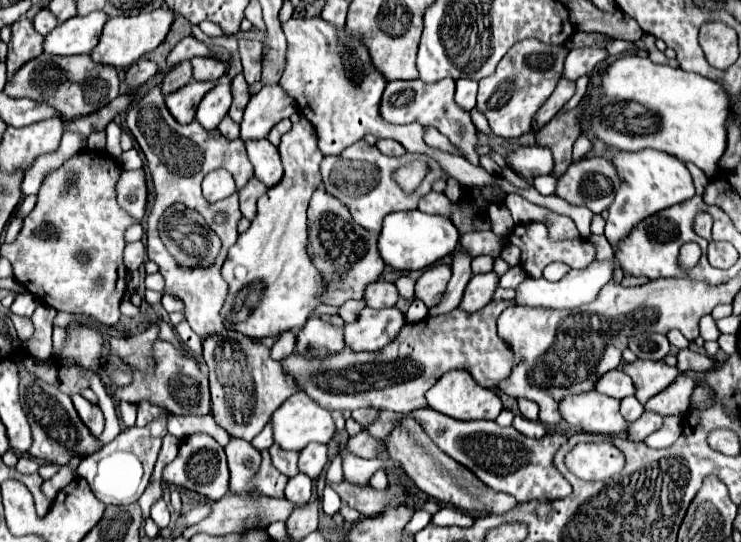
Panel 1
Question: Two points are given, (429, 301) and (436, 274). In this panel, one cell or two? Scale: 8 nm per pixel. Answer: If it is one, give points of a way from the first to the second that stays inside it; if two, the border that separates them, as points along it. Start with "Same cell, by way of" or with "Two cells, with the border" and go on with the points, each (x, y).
Same cell, by way of (434, 288)

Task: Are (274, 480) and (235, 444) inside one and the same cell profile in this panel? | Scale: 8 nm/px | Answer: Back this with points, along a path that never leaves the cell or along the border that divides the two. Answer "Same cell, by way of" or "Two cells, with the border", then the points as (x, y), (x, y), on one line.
Two cells, with the border (256, 494), (251, 482), (253, 481), (253, 478), (256, 476), (256, 473), (260, 470), (261, 452)

